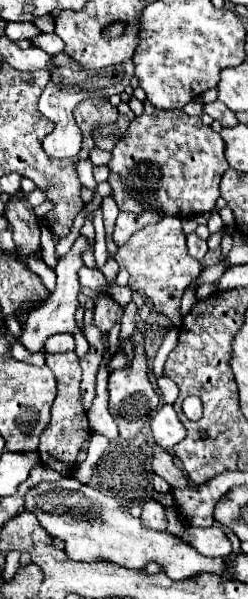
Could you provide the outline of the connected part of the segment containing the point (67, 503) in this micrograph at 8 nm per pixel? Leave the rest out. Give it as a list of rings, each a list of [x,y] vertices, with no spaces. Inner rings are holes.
[[[63,478],[57,482],[41,482],[31,488],[25,498],[25,508],[33,512],[41,526],[53,536],[65,542],[65,552],[73,560],[81,562],[111,562],[125,568],[141,570],[149,562],[157,562],[165,576],[171,580],[193,578],[201,574],[215,574],[225,578],[225,558],[207,558],[201,556],[191,544],[185,544],[179,536],[165,532],[153,532],[145,528],[139,518],[129,514],[129,508],[115,500],[113,496],[105,496],[103,492],[81,484],[75,478]]]

